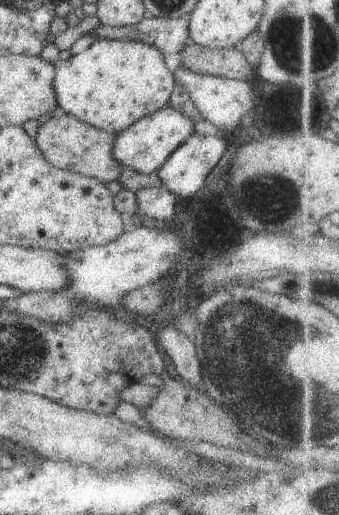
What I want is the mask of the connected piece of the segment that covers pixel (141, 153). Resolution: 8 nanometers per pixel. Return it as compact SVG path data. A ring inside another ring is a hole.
M165 106L153 114L140 118L116 136L113 145L113 158L125 169L133 169L139 173L150 175L157 173L168 156L195 132L195 122L176 108Z

